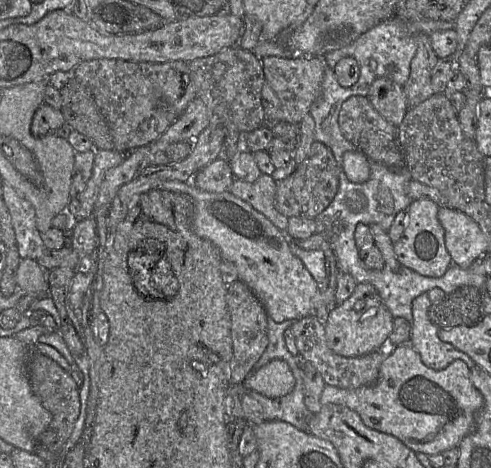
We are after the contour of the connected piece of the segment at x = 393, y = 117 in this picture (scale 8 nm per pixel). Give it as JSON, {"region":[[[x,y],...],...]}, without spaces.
{"region":[[[389,77],[377,78],[367,98],[375,110],[397,128],[409,109],[403,87]]]}

